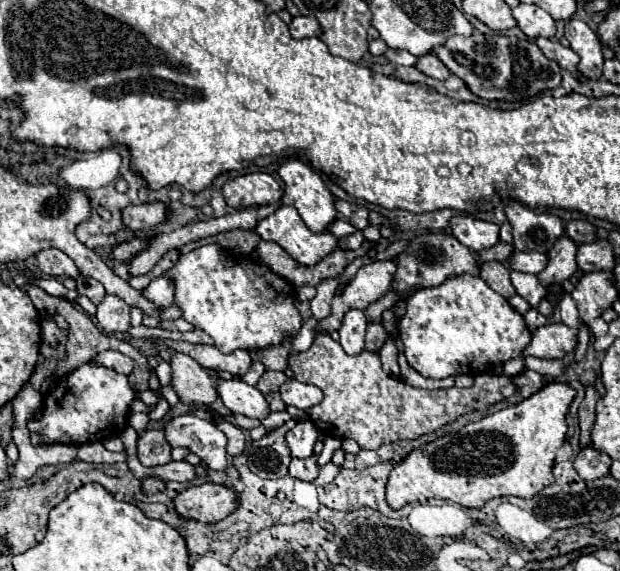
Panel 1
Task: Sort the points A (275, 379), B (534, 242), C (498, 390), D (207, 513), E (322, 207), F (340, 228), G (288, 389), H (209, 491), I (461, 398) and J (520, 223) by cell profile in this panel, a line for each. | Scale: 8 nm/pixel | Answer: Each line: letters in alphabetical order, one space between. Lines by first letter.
A
B J
C I
D H
E
F
G

